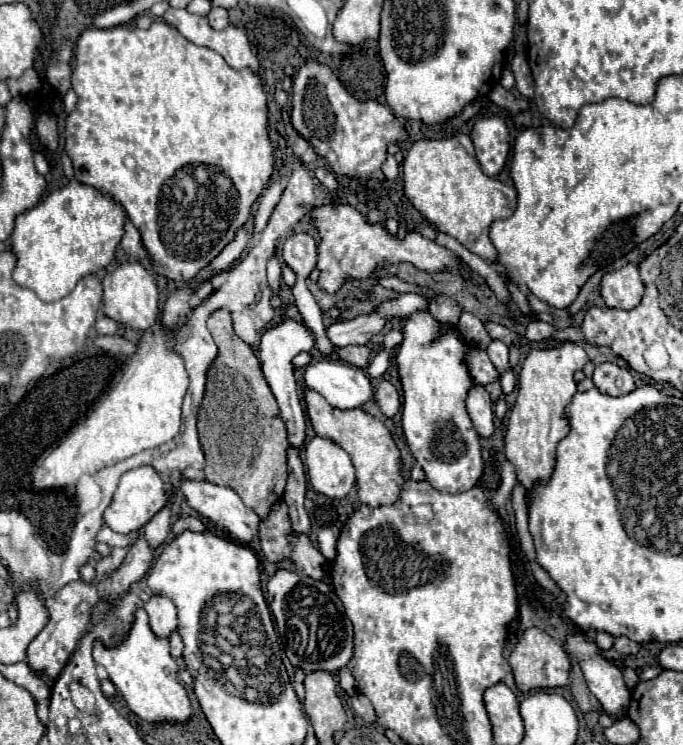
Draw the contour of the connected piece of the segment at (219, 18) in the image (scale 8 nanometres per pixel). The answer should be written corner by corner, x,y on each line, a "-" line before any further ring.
212,8
210,14
208,14
208,22
210,22
210,26
216,28
216,30
226,28
226,26
230,24
230,20
228,20
228,10
226,10
226,8

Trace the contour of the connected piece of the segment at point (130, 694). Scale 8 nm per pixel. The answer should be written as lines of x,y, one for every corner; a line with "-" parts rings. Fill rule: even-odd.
146,610
136,612
136,622
128,638
118,648
104,648
96,642
94,662
108,672
108,678
126,700
128,708
150,724
186,724
192,720
192,704
178,678
178,664
170,656
170,638
154,636

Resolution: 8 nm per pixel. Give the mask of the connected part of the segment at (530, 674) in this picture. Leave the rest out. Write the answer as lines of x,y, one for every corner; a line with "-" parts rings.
530,628
524,632
524,636
520,638
520,642
516,644
514,652
508,658
512,672
514,672
514,680
520,692
530,692
534,688
564,688
570,682
570,670
572,670
572,660
568,656
568,652
564,650
564,646
560,642
556,642
550,634
546,634
540,628

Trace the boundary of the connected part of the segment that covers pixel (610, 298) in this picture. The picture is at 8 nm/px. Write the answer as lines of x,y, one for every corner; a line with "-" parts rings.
626,264
614,272
604,274
600,282
600,294
610,308
636,308
644,294
638,268
634,264

